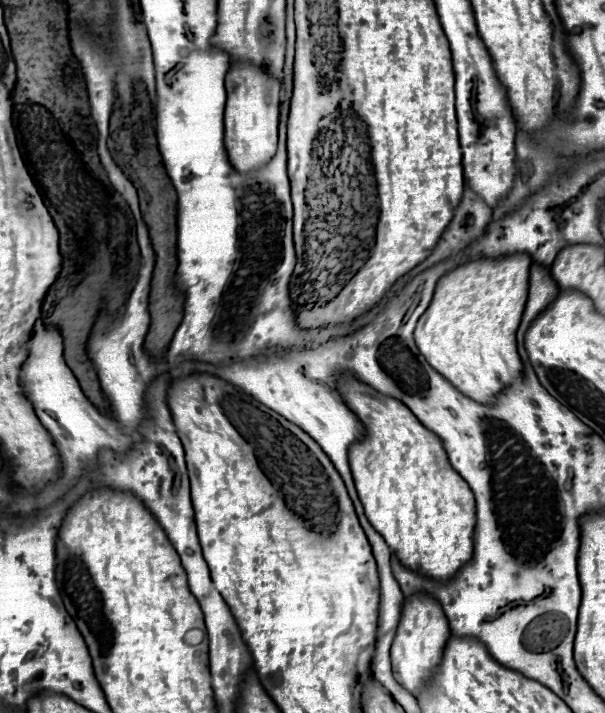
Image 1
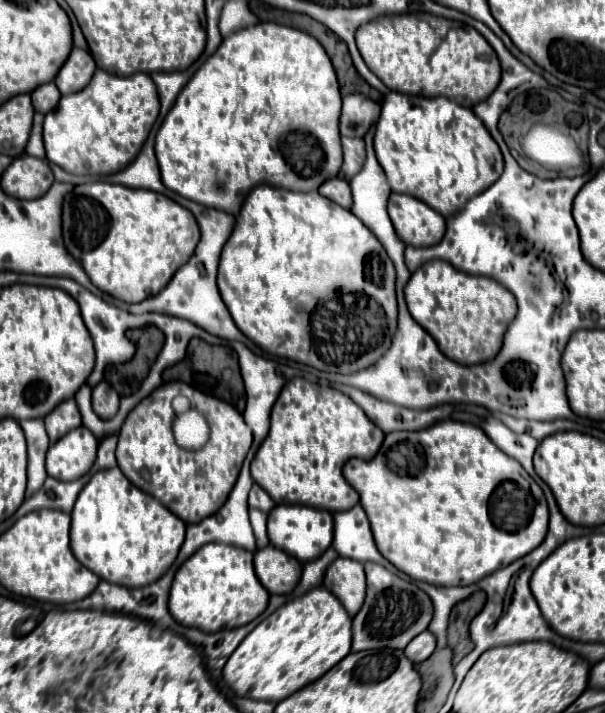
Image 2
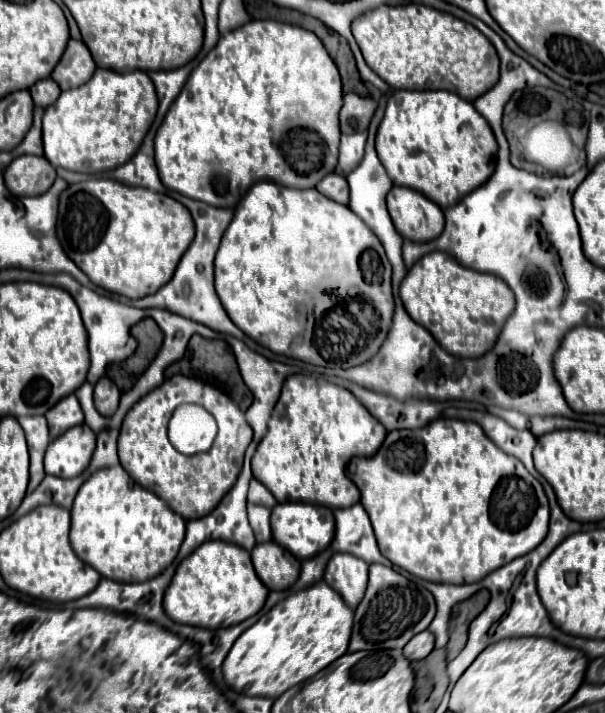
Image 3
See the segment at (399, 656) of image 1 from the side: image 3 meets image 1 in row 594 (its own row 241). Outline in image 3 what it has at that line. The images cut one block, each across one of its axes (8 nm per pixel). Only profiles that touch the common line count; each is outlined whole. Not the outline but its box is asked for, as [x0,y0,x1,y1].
[386,186,444,242]

